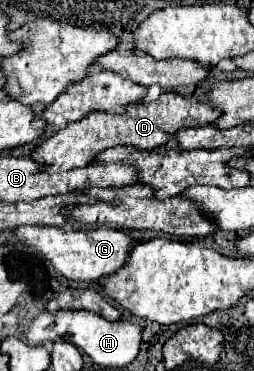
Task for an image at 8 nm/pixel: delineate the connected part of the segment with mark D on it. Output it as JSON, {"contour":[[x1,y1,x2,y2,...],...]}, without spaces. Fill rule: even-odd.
{"contour":[[163,92,153,102,137,102,125,106,123,114,113,112,89,112,77,122,69,122,67,128,55,132,51,138,37,144,31,152,31,160,45,166,49,172,63,172,71,168,87,166,97,152,111,146,133,146,137,150,153,150,161,144,167,144,171,136,181,128,207,126,217,120,219,110,207,104,199,104,191,98,183,98,177,92]]}

